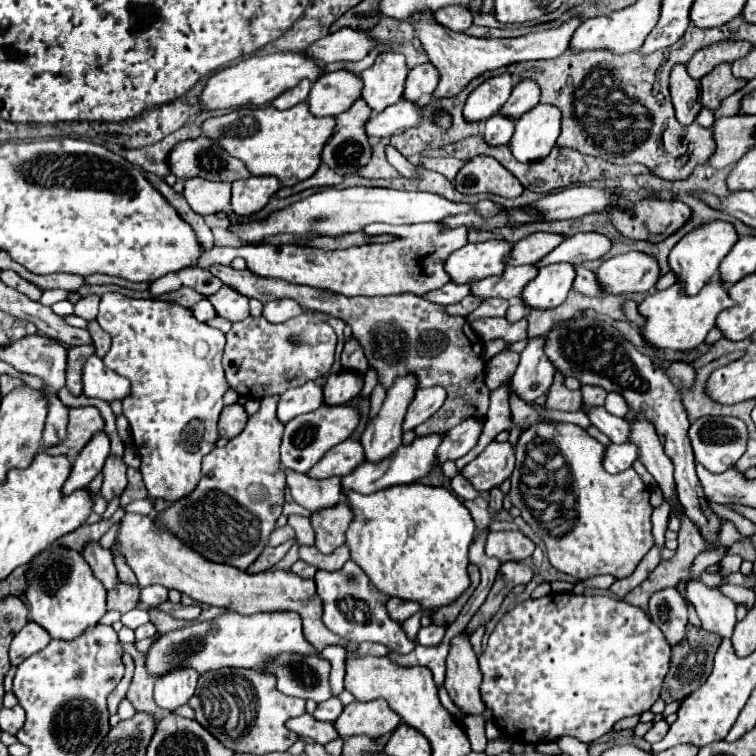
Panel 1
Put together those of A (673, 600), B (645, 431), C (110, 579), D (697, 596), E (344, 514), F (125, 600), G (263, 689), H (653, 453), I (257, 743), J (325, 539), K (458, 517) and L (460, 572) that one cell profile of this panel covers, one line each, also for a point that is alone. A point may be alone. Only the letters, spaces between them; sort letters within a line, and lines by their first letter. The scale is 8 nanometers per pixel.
A
B H
C
D
E J
F
G I
K L

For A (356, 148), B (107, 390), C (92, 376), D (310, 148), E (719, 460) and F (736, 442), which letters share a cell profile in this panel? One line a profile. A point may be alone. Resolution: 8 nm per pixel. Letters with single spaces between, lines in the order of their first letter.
A
B C
D
E F

